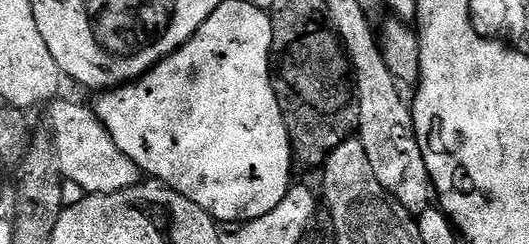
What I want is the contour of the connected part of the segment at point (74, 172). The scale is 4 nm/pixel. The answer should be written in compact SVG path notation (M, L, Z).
M62 98L50 106L52 142L61 166L63 178L76 182L87 195L110 195L116 190L131 186L132 179L126 169L133 166L130 158L120 152L106 127L86 104L80 105Z

